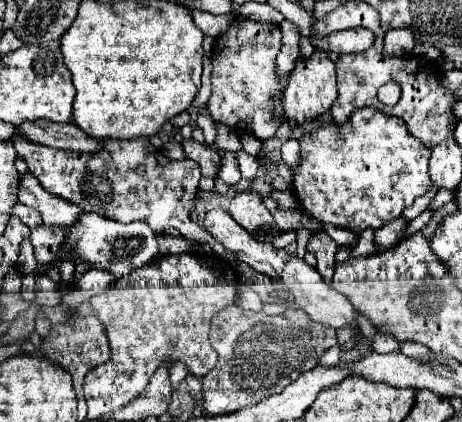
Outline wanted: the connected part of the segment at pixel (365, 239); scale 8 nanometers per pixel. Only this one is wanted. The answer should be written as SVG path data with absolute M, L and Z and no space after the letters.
M365 230L359 235L357 246L351 250L350 258L359 258L374 254L379 250L374 242L373 230Z

